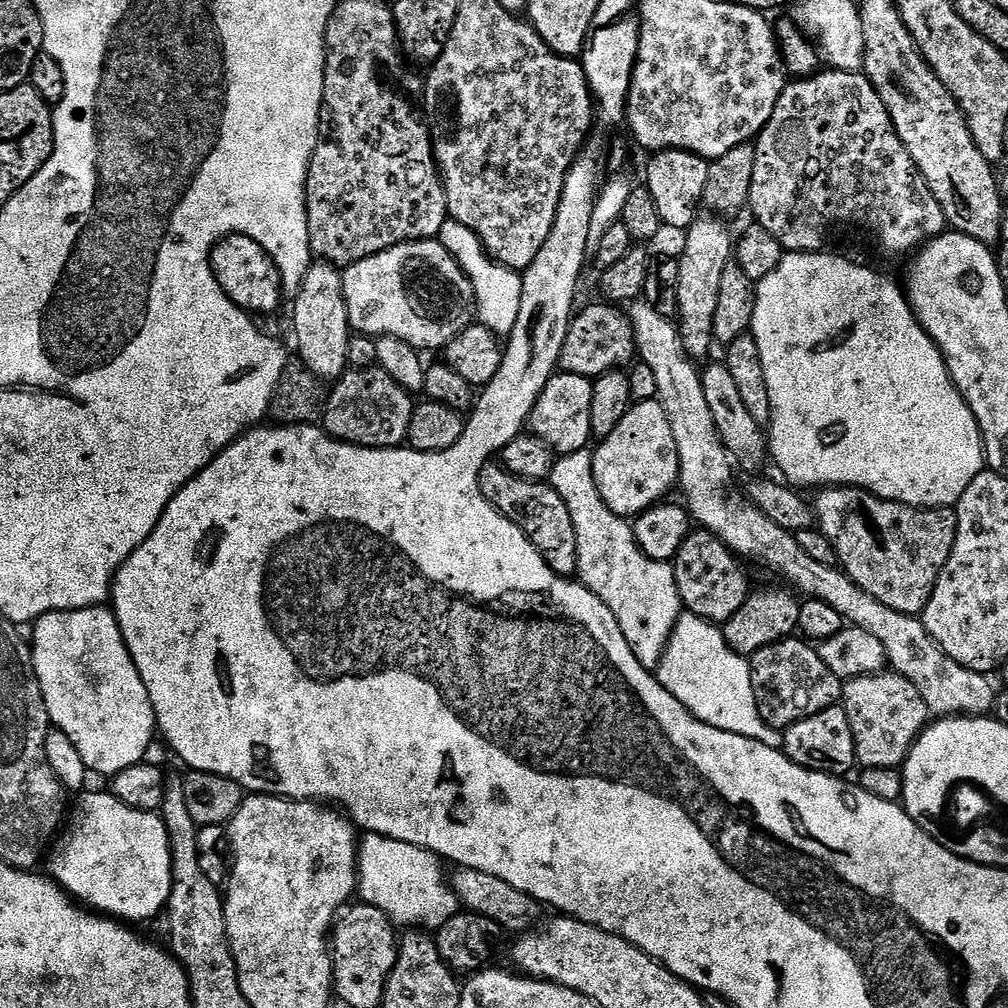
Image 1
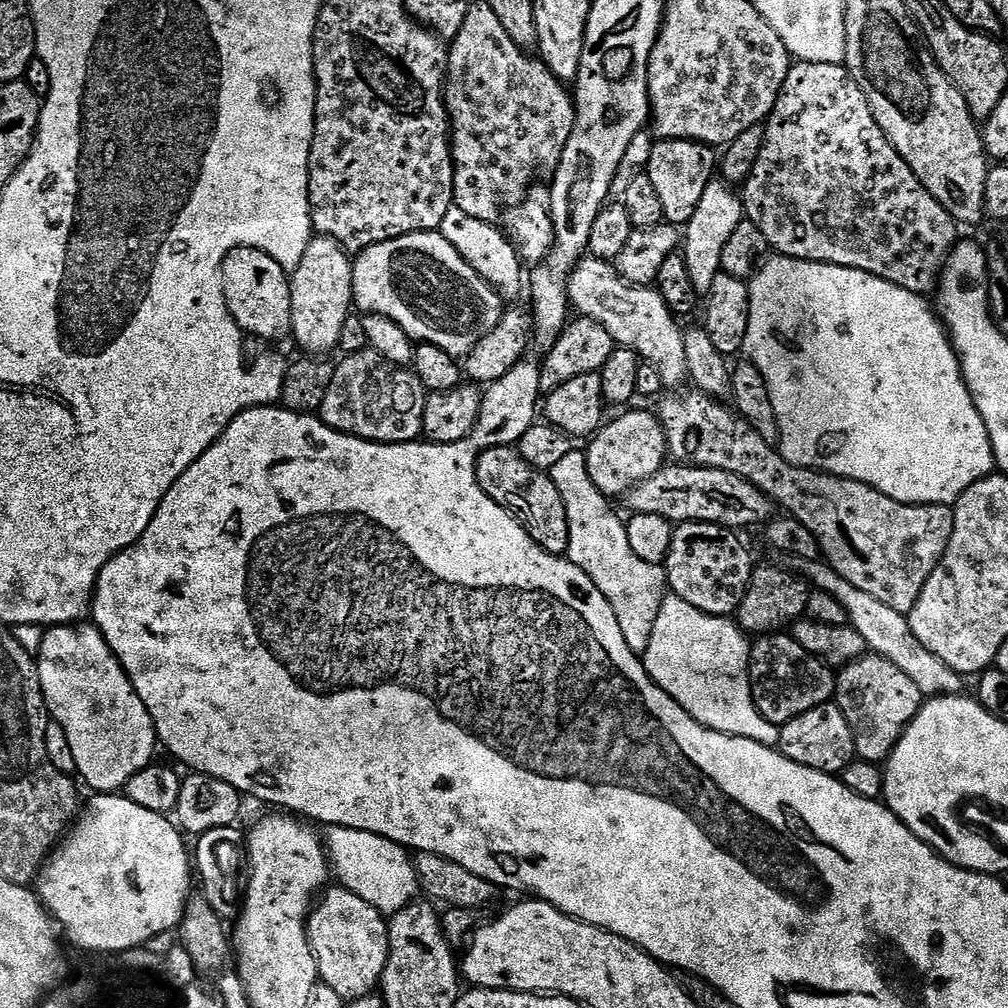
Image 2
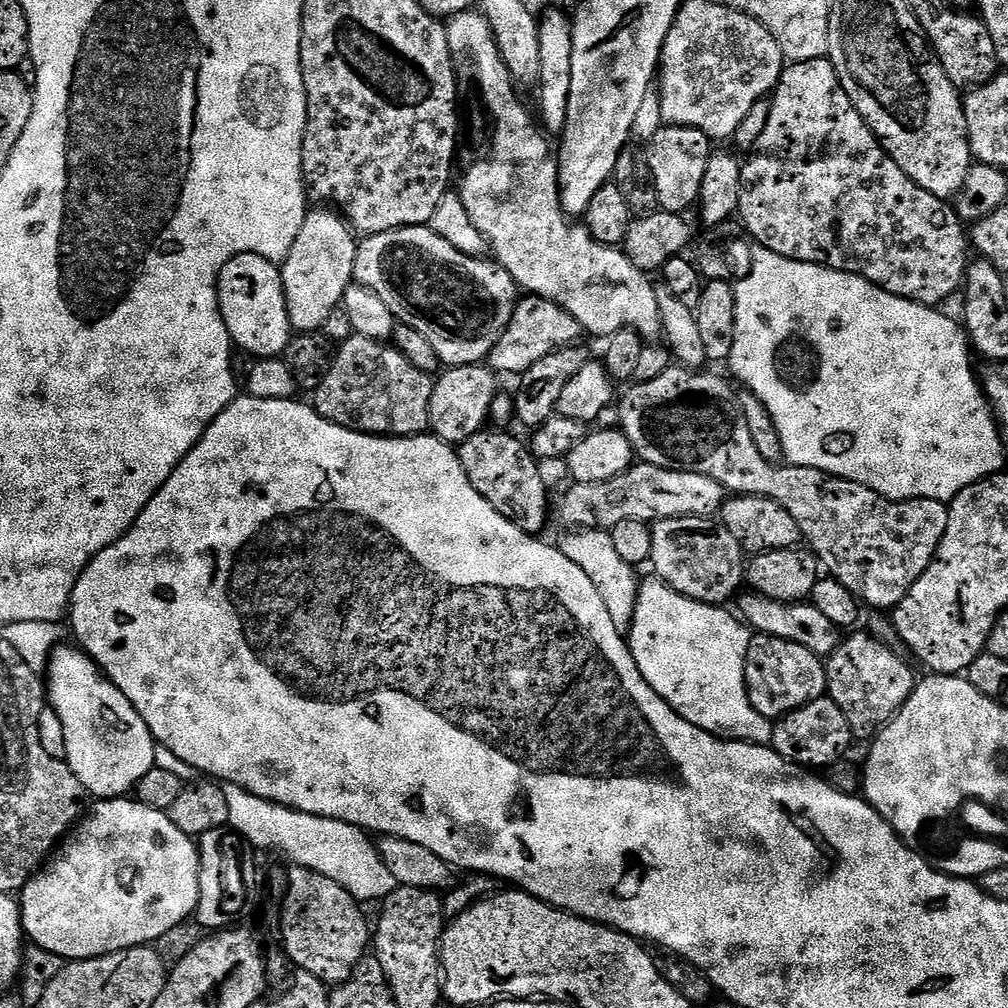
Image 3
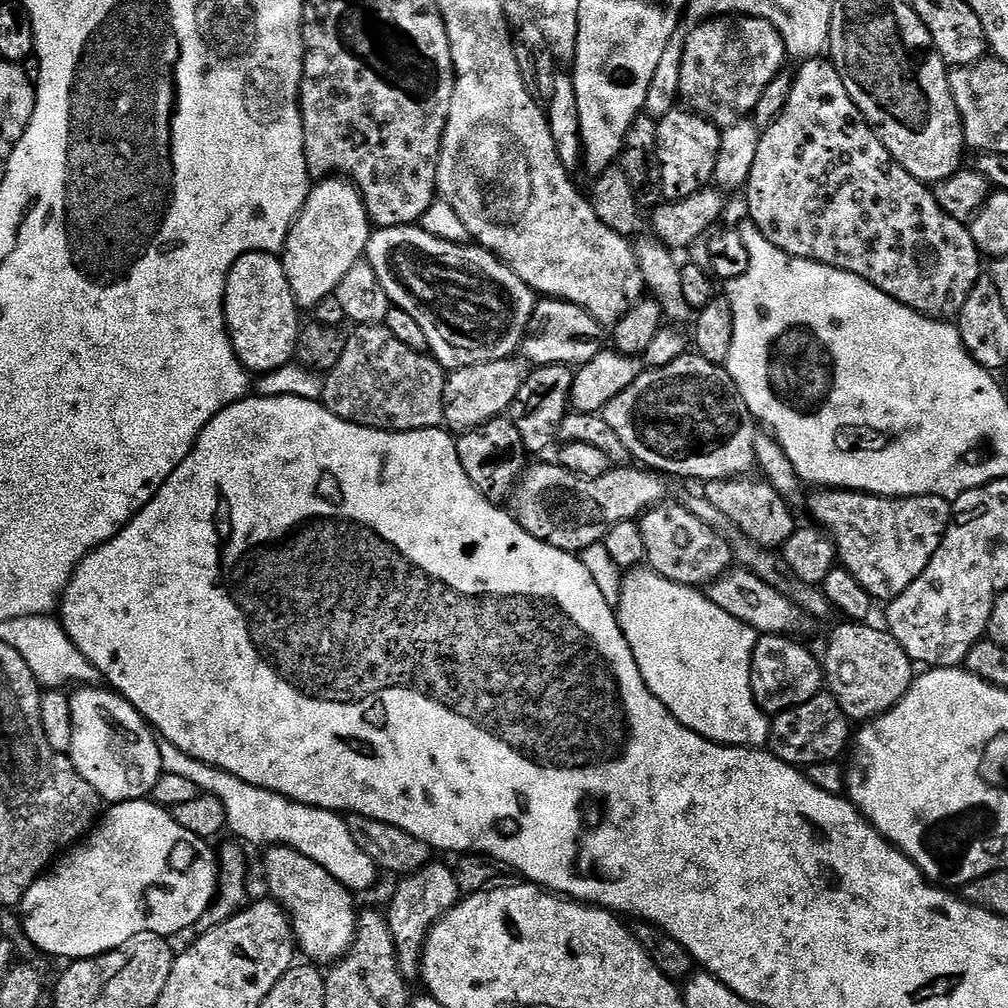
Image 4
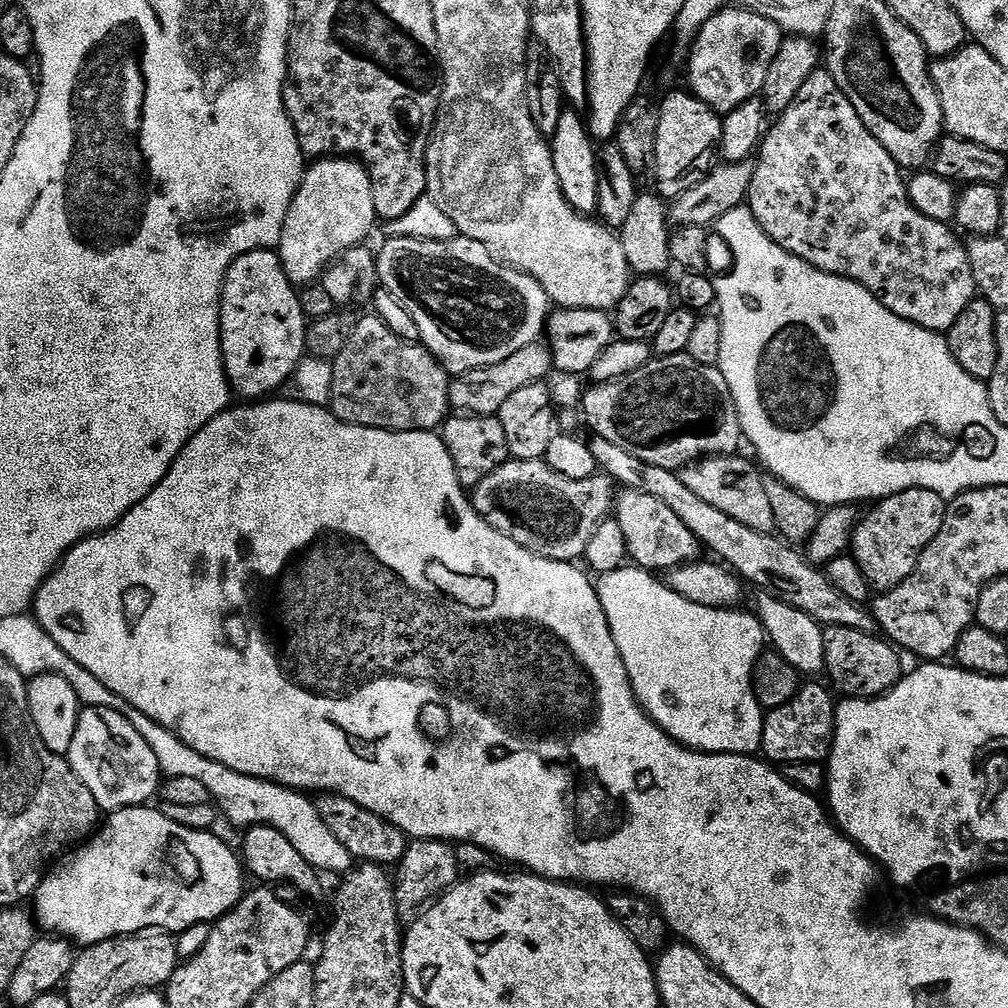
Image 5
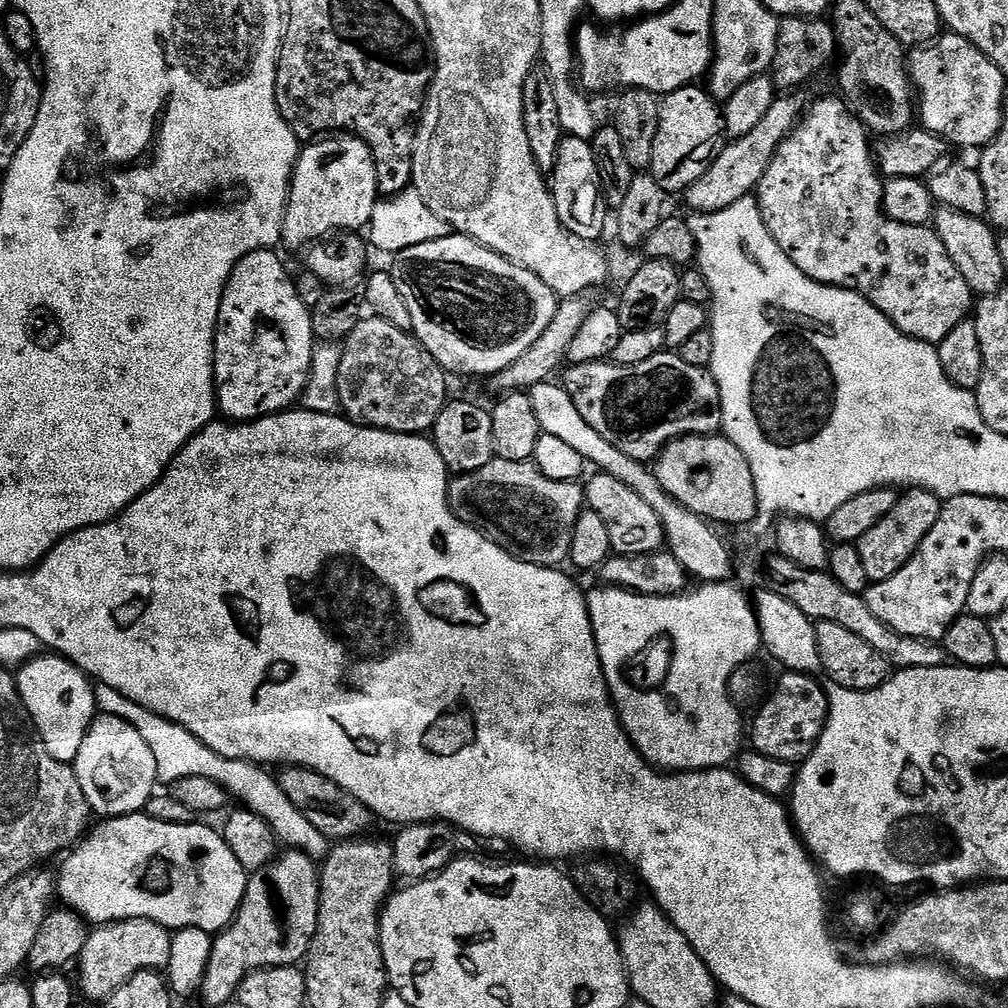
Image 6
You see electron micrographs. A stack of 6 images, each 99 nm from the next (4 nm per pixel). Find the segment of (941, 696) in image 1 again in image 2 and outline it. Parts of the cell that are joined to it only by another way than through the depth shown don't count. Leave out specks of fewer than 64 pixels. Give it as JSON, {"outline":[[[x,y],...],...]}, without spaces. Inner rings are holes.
{"outline":[[[584,258],[568,277],[568,298],[571,307],[575,311],[577,308],[580,316],[602,322],[616,345],[634,350],[643,363],[654,366],[665,389],[679,389],[683,385],[680,383],[688,380],[685,329],[676,325],[679,324],[677,317],[673,316],[655,287],[628,284],[609,261]],[[809,560],[803,568],[803,575],[815,591],[830,593],[845,607],[848,624],[862,635],[863,641],[868,646],[868,652],[894,662],[894,666],[898,666],[898,670],[903,670],[916,683],[918,690],[922,690],[926,698],[955,696],[965,691],[965,677],[952,670],[950,666],[946,666],[942,658],[930,654],[926,646],[922,646],[922,642],[918,641],[918,637],[910,628],[905,613],[894,610],[884,602],[879,602],[873,595],[851,585],[826,562]]]}

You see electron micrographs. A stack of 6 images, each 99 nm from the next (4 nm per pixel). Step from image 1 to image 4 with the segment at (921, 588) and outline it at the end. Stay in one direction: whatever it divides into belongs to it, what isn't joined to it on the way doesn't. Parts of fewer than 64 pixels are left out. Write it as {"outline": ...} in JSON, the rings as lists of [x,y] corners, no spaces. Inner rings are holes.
{"outline":[[[695,354],[674,358],[670,366],[647,369],[605,405],[602,415],[637,465],[668,478],[681,476],[684,480],[699,482],[734,480],[747,477],[756,463],[754,438],[758,428],[736,391],[727,367],[706,362],[706,358]],[[820,488],[808,500],[808,512],[832,541],[839,563],[872,595],[873,601],[893,600],[934,558],[948,523],[952,504],[940,496],[874,496],[842,488]]]}

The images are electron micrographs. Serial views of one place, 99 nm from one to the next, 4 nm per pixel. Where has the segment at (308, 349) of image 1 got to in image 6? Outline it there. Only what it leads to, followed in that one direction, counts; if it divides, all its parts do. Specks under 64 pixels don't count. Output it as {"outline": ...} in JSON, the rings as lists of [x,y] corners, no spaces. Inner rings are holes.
{"outline":[[[347,134],[317,139],[301,151],[296,160],[296,169],[292,171],[292,189],[288,192],[288,205],[280,235],[283,247],[286,246],[290,251],[296,252],[299,248],[307,249],[333,234],[367,229],[372,223],[377,203],[376,163],[366,142]]]}

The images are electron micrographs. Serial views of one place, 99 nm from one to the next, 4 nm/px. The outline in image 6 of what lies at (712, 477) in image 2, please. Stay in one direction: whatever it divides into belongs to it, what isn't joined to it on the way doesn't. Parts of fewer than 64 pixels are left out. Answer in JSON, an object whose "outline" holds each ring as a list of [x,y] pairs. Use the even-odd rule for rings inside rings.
{"outline":[[[497,458],[482,466],[482,470],[457,475],[448,485],[448,504],[459,520],[477,528],[514,558],[554,568],[563,565],[563,560],[565,563],[572,555],[574,530],[578,526],[578,518],[586,510],[586,488],[583,483],[574,480],[558,482],[554,478],[546,478],[546,474],[536,469],[535,463]]]}

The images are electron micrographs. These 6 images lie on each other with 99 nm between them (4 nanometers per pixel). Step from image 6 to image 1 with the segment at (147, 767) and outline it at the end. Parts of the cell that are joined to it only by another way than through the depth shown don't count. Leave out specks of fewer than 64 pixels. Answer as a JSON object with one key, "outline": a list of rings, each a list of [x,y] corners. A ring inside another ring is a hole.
{"outline":[[[108,606],[48,612],[39,616],[31,625],[30,647],[32,665],[46,702],[49,721],[74,742],[82,762],[89,773],[105,778],[117,776],[122,770],[141,763],[157,735],[154,706],[150,706],[150,694],[146,694],[146,682],[138,674],[138,666],[124,644],[122,630],[116,621],[116,613]]]}

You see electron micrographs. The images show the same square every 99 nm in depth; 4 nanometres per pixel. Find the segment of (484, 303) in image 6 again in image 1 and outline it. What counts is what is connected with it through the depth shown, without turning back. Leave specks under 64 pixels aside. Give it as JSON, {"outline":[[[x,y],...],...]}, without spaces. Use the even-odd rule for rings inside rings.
{"outline":[[[436,238],[431,240],[412,240],[408,244],[399,244],[390,250],[382,250],[370,258],[362,258],[362,262],[351,264],[349,268],[343,269],[342,275],[344,278],[344,301],[348,311],[348,322],[351,331],[356,334],[363,334],[373,338],[393,336],[394,338],[402,338],[402,342],[410,342],[410,346],[414,346],[417,350],[425,350],[424,348],[442,350],[458,334],[462,334],[462,330],[469,328],[476,316],[476,295],[470,278],[461,270],[455,258],[440,245],[439,239]]]}

